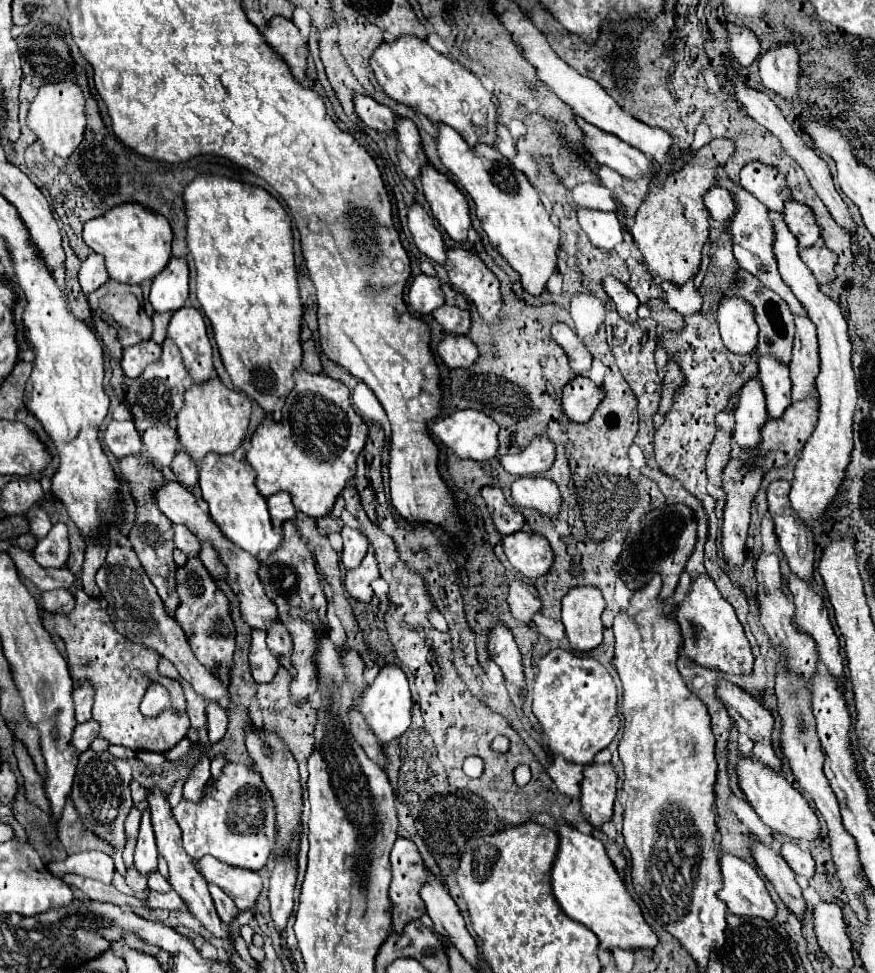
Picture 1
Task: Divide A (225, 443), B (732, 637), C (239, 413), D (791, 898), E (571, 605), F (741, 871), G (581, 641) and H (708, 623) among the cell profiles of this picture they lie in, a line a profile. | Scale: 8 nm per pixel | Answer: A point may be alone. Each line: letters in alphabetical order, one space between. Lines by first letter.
A C
B H
D
E G
F

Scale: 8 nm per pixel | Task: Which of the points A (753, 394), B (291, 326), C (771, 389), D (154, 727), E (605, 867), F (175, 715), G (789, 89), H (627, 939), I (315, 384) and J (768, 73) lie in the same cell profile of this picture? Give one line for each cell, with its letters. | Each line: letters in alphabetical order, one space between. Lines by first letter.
A
B
C
D F
E H
G J
I

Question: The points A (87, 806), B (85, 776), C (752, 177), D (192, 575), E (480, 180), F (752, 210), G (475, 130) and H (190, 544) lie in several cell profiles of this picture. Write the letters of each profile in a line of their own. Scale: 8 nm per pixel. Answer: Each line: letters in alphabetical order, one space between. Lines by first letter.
A B
C
D
E
F
G
H

